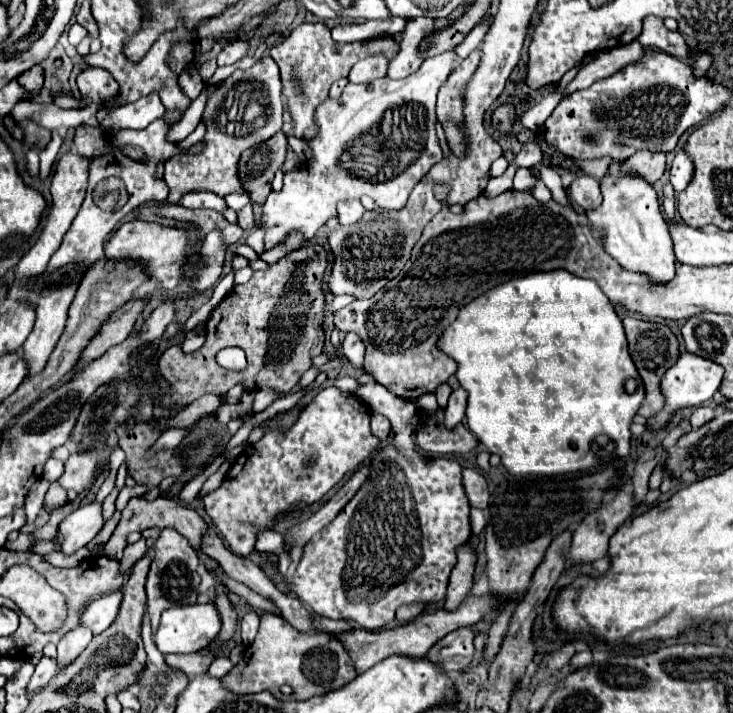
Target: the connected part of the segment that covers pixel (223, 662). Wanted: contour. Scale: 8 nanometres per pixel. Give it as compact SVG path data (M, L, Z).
M220 656L220 658L216 658L216 660L212 662L208 674L210 674L210 676L216 676L216 678L222 678L222 676L226 676L226 674L230 672L232 666L234 666L234 664L232 664L226 656Z

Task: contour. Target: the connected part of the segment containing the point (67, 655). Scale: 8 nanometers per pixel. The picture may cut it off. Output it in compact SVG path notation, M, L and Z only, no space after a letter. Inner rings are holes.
M78 624L72 632L68 632L68 636L64 636L58 642L58 660L68 666L72 660L76 660L80 656L80 652L88 646L88 642L92 640L92 632L90 628Z

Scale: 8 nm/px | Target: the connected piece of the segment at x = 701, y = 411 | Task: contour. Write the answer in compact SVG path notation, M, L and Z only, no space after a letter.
M700 406L700 408L696 408L696 410L694 410L694 414L690 416L692 428L696 430L696 428L704 426L704 424L706 424L706 422L710 422L714 416L716 416L716 410L714 410L712 406Z

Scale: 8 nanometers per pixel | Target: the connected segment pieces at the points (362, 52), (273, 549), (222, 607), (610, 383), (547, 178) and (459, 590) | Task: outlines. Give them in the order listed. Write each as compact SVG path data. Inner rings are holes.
M316 22L316 24L300 24L290 32L288 38L284 38L278 46L270 48L270 56L280 66L280 76L284 86L282 90L288 102L288 112L292 114L292 120L294 120L296 136L302 140L308 140L308 136L312 136L312 112L316 110L316 104L320 104L320 100L326 100L334 80L346 78L350 68L366 56L384 52L386 56L392 58L398 52L400 40L402 40L402 34L364 40L364 42L352 42L352 44L338 44L330 38L330 30L326 26Z
M258 530L255 549L259 552L272 553L280 557L279 572L285 576L292 563L290 552L283 547L282 536L274 530Z
M216 588L216 608L218 608L220 618L222 618L222 630L220 630L220 634L218 634L216 642L214 642L214 644L210 644L208 648L204 648L202 652L216 650L218 646L222 646L222 644L224 644L228 638L232 638L234 628L236 628L236 612L234 612L234 608L232 608L230 600L226 598L224 588Z
M560 268L560 270L552 270L552 272L536 272L532 276L522 276L522 278L510 280L506 284L500 284L492 292L486 292L484 296L478 296L476 300L472 300L464 308L460 308L458 318L440 336L438 350L444 352L446 356L450 356L458 364L458 368L456 368L458 384L468 392L468 406L466 406L468 428L488 448L490 454L498 454L502 458L502 464L506 466L506 470L510 474L518 474L518 476L570 474L576 470L598 466L602 462L612 464L616 458L624 458L630 452L630 430L628 428L644 400L644 386L642 386L638 370L628 354L628 342L626 342L622 320L616 314L614 306L604 296L604 292L600 292L600 286L594 280L584 280L584 278L572 276L570 272L564 272ZM630 380L634 380L634 390L626 388L626 384Z
M548 158L541 161L540 177L552 193L552 198L563 206L572 206L566 197L565 188L562 184L561 177L553 169Z
M470 544L460 546L458 552L458 564L452 570L450 576L450 584L448 584L448 592L446 592L446 610L456 608L464 596L472 590L472 574L474 574L474 566L476 566L476 554L472 552Z

